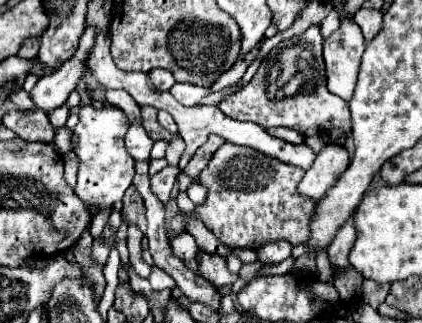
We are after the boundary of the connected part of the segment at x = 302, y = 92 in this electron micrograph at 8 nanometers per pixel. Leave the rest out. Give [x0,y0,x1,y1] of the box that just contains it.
[218,60,350,136]

